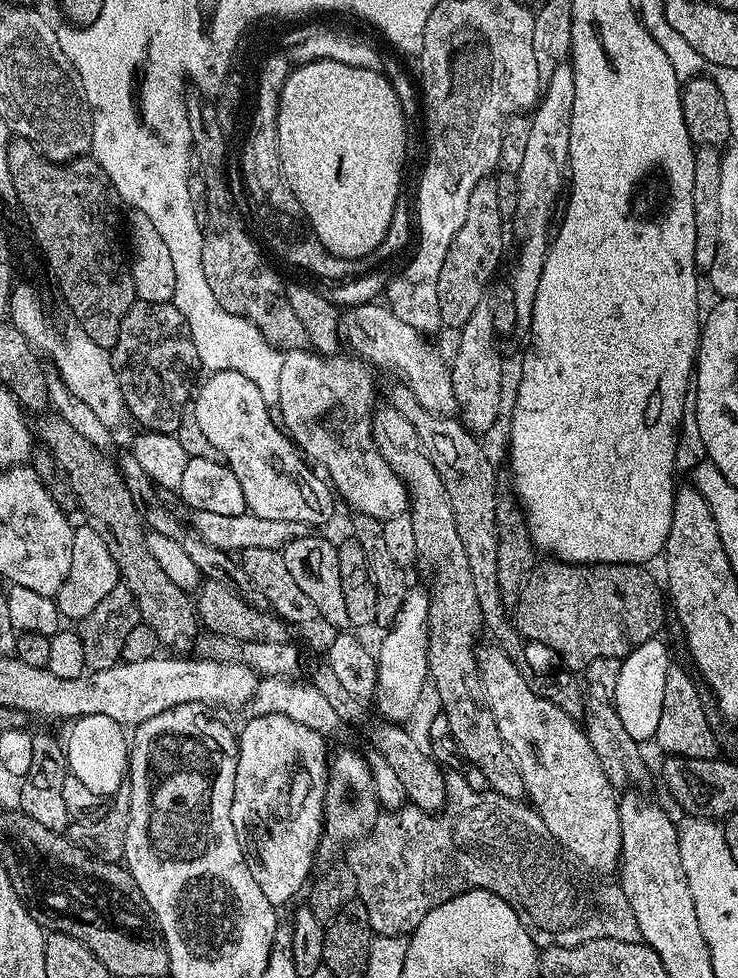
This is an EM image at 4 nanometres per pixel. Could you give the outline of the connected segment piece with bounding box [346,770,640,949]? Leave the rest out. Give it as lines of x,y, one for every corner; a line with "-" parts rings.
460,770
457,772
445,771
444,781
446,782
448,799
445,800
444,807
439,814
423,812
415,806
401,806
395,810
385,811
376,819
376,825
347,849
349,852
346,863
350,870
354,870
356,894
366,906
366,914
370,914
370,926
375,935
407,937
418,926
418,922
422,922
422,918
426,918
426,914
430,914
430,910
442,906
442,902
450,902
455,896
469,892
471,888
481,888
482,890
490,890
490,894
498,894
498,898
502,898
502,902
506,902
506,906
510,906
510,910
514,910
514,914
518,914
522,926
530,934
533,942
541,949
557,948
558,946
573,948
598,938
614,938
618,942
637,942
640,940
638,918
634,918
634,910
630,906
630,902
626,902
626,894
620,889
619,883
612,882
612,884
604,884
599,888
598,885
583,880
571,868
573,865
570,863
569,857
565,855
556,839
552,837
550,830
546,830
546,822
542,822
542,818
537,814
535,808
527,803
506,798
491,790
487,792
470,790
463,771

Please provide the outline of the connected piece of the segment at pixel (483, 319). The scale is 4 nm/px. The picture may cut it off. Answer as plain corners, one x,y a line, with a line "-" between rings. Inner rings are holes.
480,303
468,321
458,330
460,345
456,357
451,357
452,385
456,406
463,423
473,433
488,432
500,416
500,403
504,400
504,364
496,349
498,334
494,330
494,314
487,303
-
464,415
464,416
463,416

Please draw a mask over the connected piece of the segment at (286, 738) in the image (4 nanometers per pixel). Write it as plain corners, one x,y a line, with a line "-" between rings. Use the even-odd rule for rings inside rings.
268,713
265,716
254,717
247,721
248,725
245,726
241,732
238,732
238,747
236,749
236,773
234,774
234,802
232,803
232,821
234,822
234,830
238,834
238,842
242,846
242,850
244,851
244,859
248,861
248,865
250,866
250,870
254,874
254,882
258,882
258,886
262,886
262,894
266,894
266,898
269,902
271,902
274,906
281,906
280,904
284,904
287,900
292,900
296,895
301,892
305,887
305,884
309,881
310,875
308,876
308,870
312,866
312,859
316,856
316,848
318,852
318,847
322,842
322,831
324,828
324,786
328,778
328,766
330,763
330,751
328,752
328,748
324,745
326,742
325,737
318,732
315,732
310,728
310,726
302,726
299,722
294,722
293,718
284,717
282,713

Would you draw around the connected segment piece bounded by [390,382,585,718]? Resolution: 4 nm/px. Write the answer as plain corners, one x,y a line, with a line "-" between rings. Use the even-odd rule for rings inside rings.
400,382
400,385
393,390
390,406
394,410
398,410
398,414
403,414
410,422
414,422
414,426
418,430
418,438
424,443
424,450
427,452
430,462
434,462
434,470
438,470
438,474
442,478
442,486
446,486
446,494
450,494
450,510
454,510
454,522
458,522
458,538
462,538
462,550
466,550
466,562
470,566
470,579
474,582
474,595
478,598
478,610
483,627
492,631
491,639
508,655
510,662
514,662
514,666
518,666
518,674
522,674
522,678
526,678
526,682
530,686
530,690
534,690
534,694
546,698
567,716
583,717
585,701
580,700
580,692
582,696
581,681
577,677
575,680
572,677
575,675
568,670
539,672
532,665
531,650
533,651
533,649
530,647
529,641
525,640
523,634
520,633
520,629
510,619
509,609
503,602
497,575
498,526
495,524
495,508
498,497
497,465
492,465
491,458
484,453
483,446
476,441
479,439
459,419
426,410
426,406
422,406
422,402
418,402
418,398
414,398
407,383

